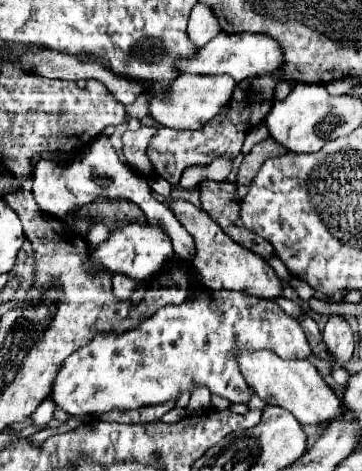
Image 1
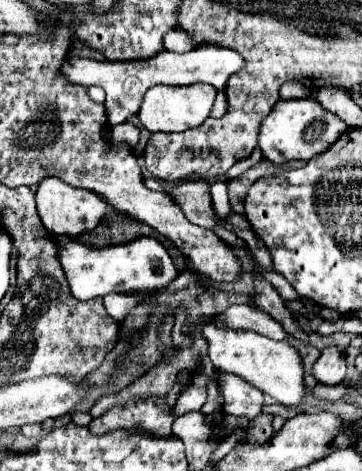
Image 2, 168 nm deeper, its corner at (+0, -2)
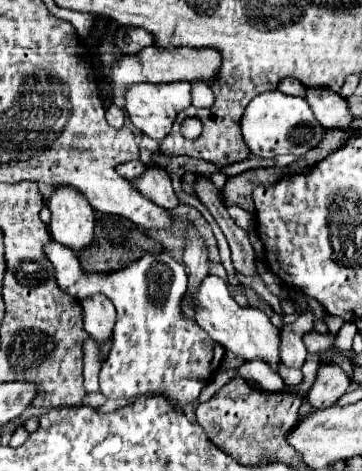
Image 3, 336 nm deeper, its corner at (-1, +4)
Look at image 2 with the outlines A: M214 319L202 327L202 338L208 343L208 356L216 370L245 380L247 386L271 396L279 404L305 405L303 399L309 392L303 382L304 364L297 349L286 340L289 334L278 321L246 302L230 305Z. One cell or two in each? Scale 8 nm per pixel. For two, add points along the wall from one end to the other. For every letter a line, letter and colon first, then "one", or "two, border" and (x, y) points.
A: two, border (214, 320), (227, 324), (232, 328), (249, 328), (272, 338), (285, 340)

